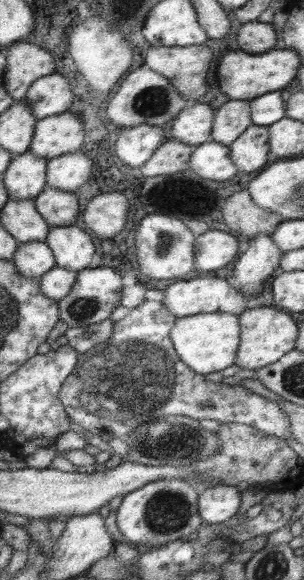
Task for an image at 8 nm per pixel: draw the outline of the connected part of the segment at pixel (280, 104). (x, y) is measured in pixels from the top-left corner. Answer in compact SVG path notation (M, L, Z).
M264 93L250 101L251 121L255 125L268 126L285 117L286 93Z

